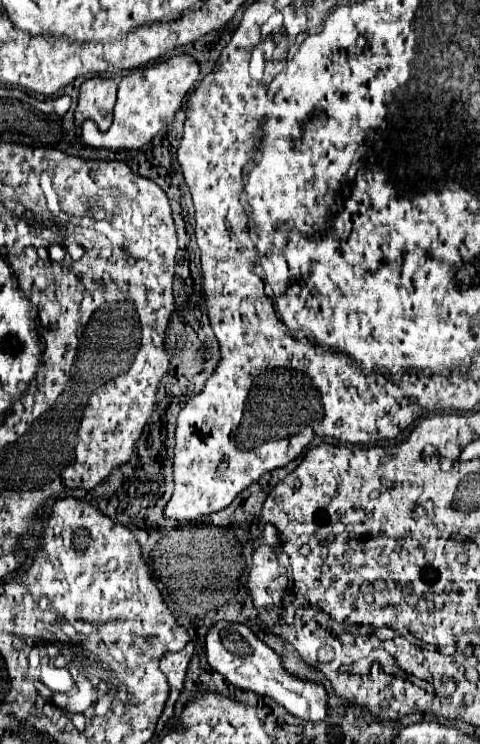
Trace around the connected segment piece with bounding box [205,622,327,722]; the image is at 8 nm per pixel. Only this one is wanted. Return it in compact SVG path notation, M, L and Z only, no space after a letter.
M217 622L207 634L207 660L209 664L223 674L233 686L251 690L261 696L269 696L273 702L283 706L289 714L301 720L321 722L327 718L327 690L323 684L299 680L291 676L283 664L281 656L271 650L265 642L261 642L247 626L231 624L231 622Z

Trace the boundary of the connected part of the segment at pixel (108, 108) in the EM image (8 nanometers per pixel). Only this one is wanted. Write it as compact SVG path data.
M93 76L81 84L79 90L79 104L75 108L75 122L81 124L83 120L91 118L97 122L99 130L109 130L113 122L113 106L115 106L117 84L111 78Z

